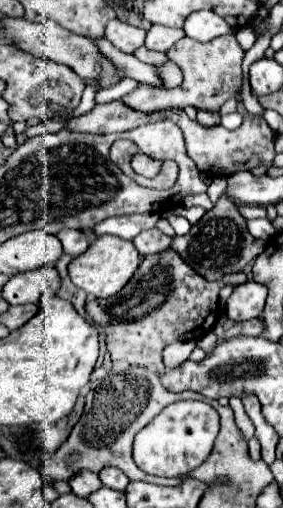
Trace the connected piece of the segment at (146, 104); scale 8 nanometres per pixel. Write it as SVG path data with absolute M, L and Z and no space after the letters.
M224 34L220 38L214 38L210 42L196 42L188 36L184 36L180 42L176 42L168 50L168 58L180 66L182 70L182 84L178 88L156 88L150 84L138 84L136 90L122 96L120 100L138 112L158 112L166 108L186 108L194 106L196 110L206 112L218 112L226 100L232 96L242 100L242 61L245 52L236 42L236 36Z

